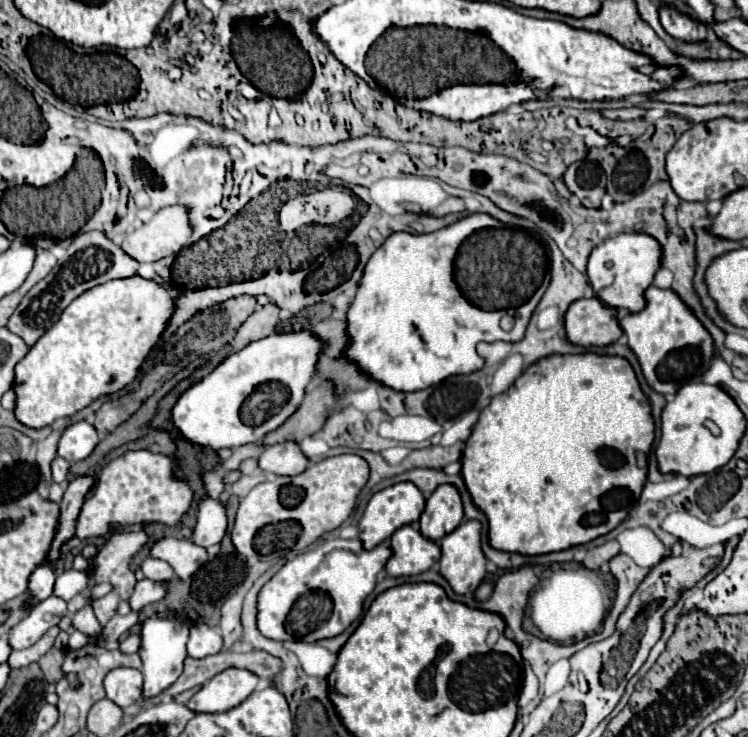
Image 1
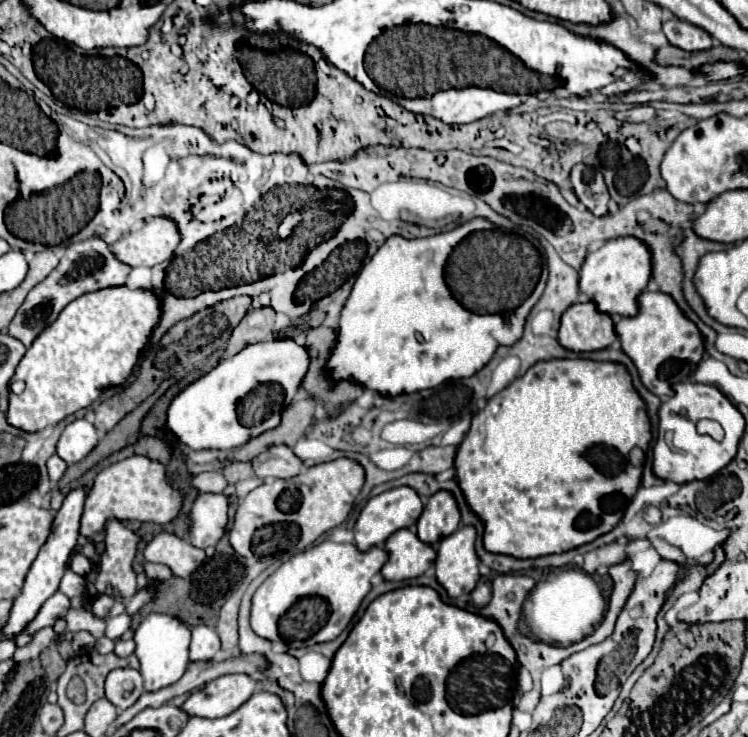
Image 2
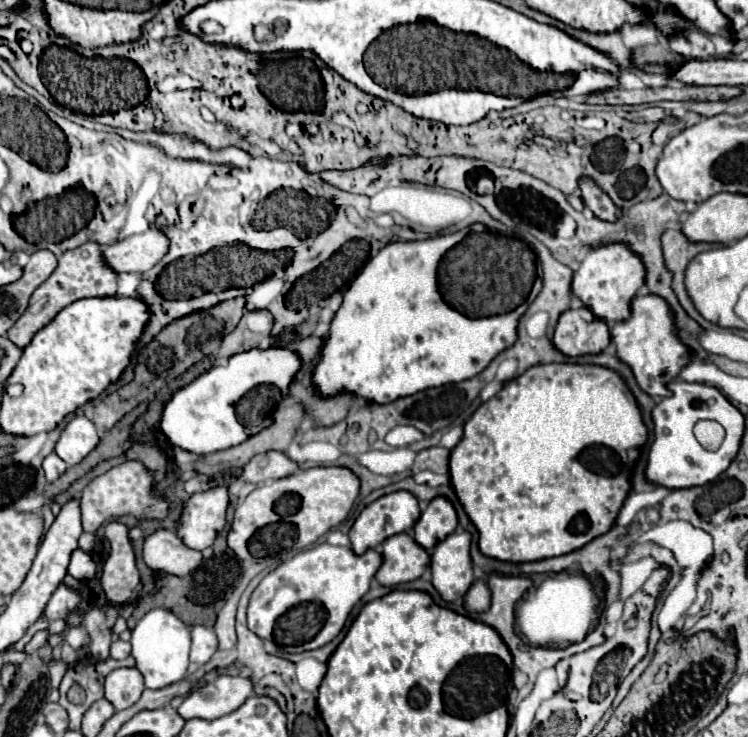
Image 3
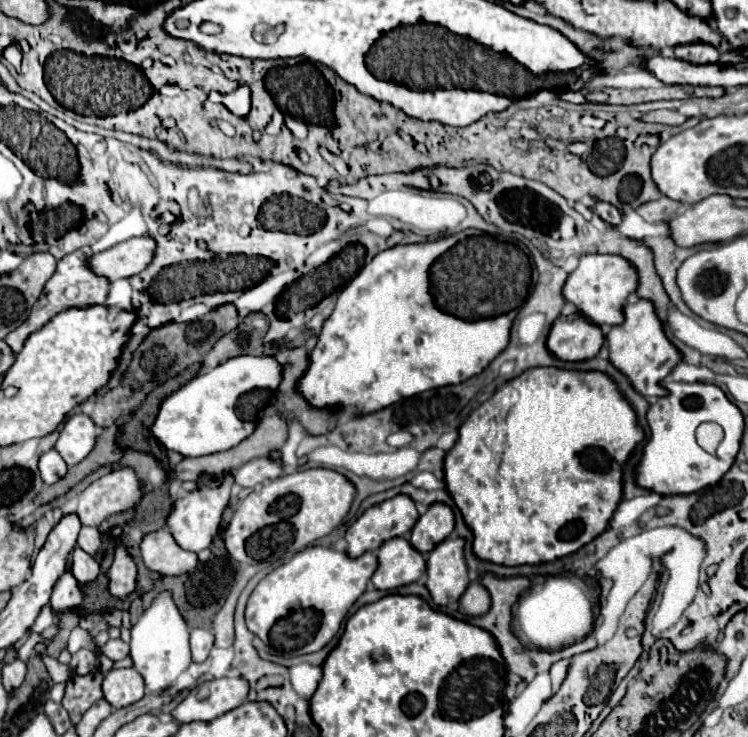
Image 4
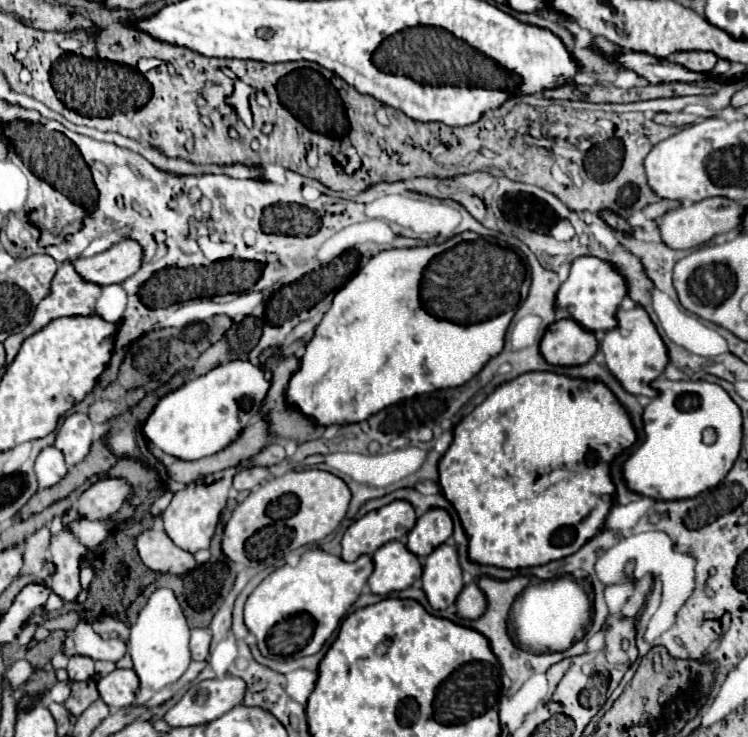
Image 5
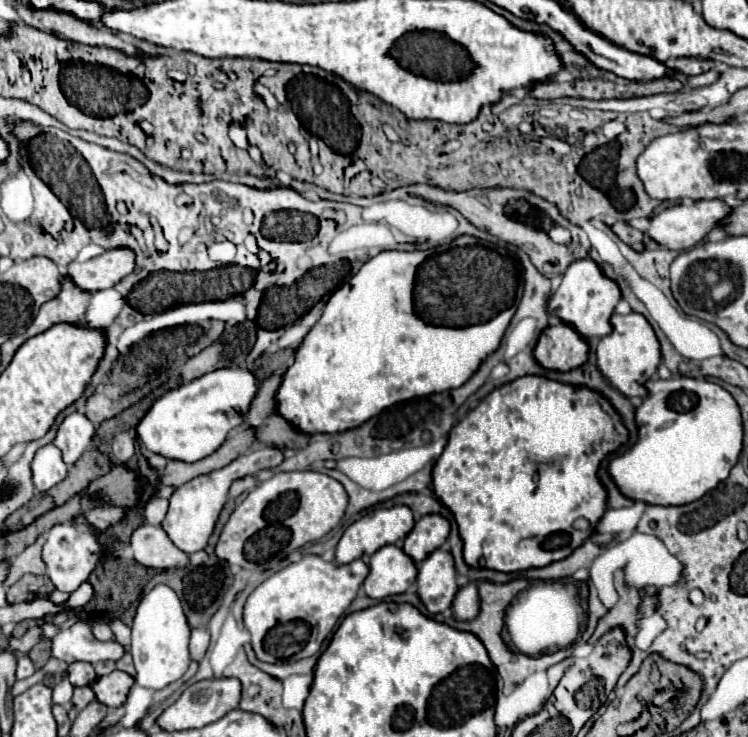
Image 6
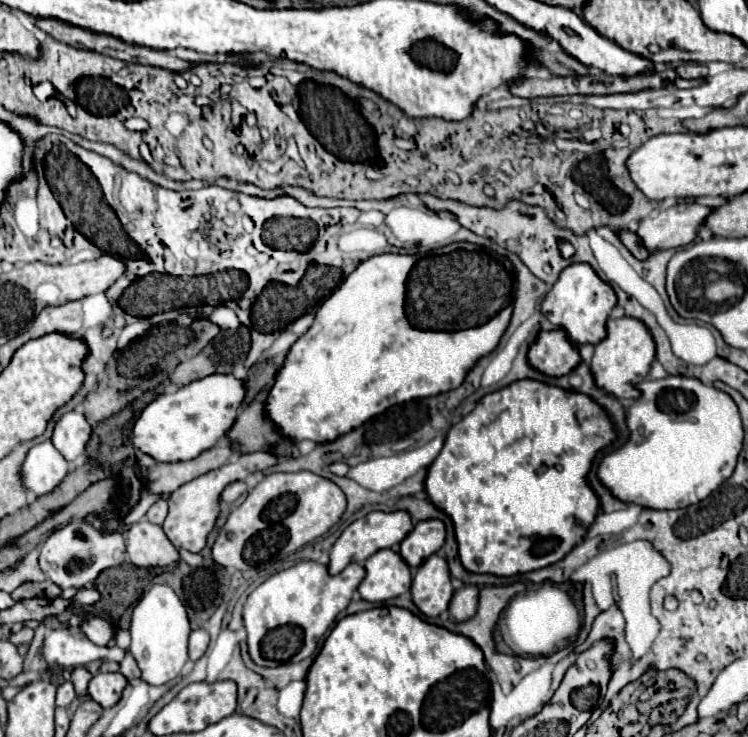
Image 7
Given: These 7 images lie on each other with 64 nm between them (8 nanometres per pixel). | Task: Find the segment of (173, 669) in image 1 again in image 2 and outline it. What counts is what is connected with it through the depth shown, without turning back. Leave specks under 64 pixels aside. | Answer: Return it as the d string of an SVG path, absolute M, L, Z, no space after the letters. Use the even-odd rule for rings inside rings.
M150 614L142 620L134 634L136 656L140 660L140 674L144 678L144 690L156 692L180 680L188 666L188 646L190 646L190 628L174 616L168 614Z

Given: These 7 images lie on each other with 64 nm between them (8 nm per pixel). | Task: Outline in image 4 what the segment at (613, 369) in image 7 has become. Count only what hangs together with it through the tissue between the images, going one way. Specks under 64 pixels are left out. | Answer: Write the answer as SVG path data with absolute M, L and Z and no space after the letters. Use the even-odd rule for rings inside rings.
M640 298L636 304L626 304L624 316L626 316L624 322L612 326L612 330L606 336L610 362L630 378L632 386L642 396L666 396L668 390L662 388L660 382L674 370L676 364L682 362L682 354L668 340L662 328L662 320L658 318L654 304L650 300Z

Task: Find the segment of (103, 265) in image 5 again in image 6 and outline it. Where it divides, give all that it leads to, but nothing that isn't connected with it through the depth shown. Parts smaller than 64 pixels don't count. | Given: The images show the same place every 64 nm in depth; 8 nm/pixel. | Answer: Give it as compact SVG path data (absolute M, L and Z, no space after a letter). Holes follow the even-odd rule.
M120 246L106 250L104 254L88 260L88 262L70 262L66 274L72 276L78 288L84 290L106 290L118 284L124 276L134 272L136 254L132 248Z

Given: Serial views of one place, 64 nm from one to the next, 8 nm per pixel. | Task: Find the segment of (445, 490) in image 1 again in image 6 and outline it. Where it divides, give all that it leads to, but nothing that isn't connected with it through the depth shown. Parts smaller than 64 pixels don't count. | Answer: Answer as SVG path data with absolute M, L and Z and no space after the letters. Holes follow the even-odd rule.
M440 514L422 516L412 532L404 540L404 552L414 558L414 562L424 560L430 552L440 548L450 534L450 522Z

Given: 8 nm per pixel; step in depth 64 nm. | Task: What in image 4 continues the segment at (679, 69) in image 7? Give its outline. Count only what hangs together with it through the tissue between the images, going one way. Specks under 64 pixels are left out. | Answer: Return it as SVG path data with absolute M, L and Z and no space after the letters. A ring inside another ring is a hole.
M692 42L692 44L678 44L672 48L676 58L688 60L692 64L714 64L720 58L720 52L706 42Z

